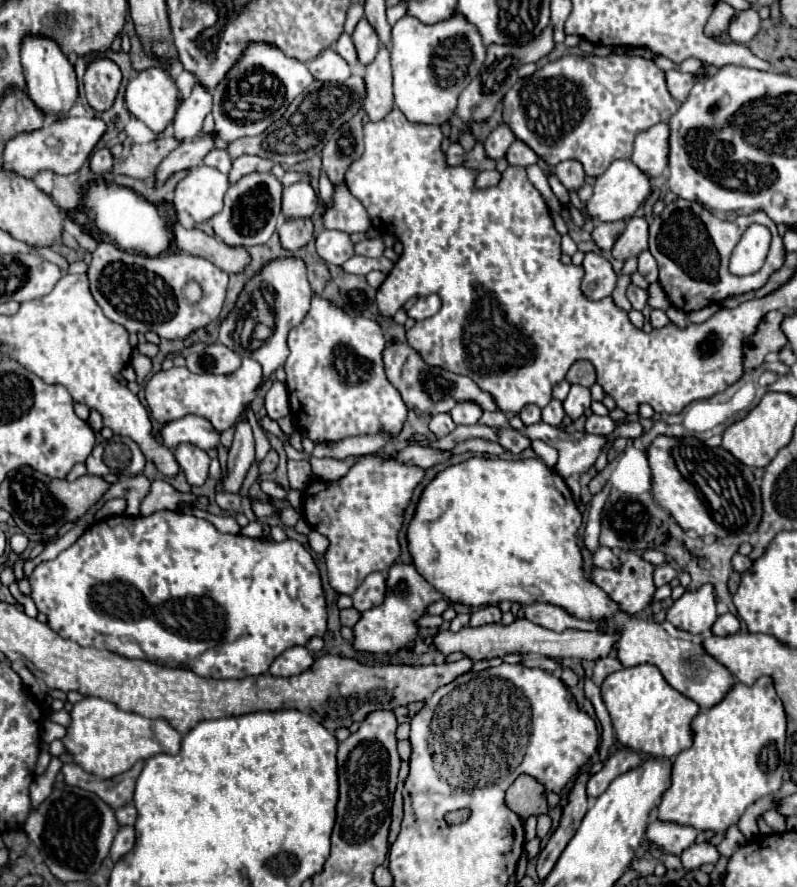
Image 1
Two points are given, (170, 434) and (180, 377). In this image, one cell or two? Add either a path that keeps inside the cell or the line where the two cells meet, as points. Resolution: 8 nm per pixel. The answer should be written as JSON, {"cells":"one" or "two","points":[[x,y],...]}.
{"cells":"two","points":[[163,425],[190,414],[198,415],[207,419],[213,426],[213,429],[216,429],[217,433],[220,434]]}

